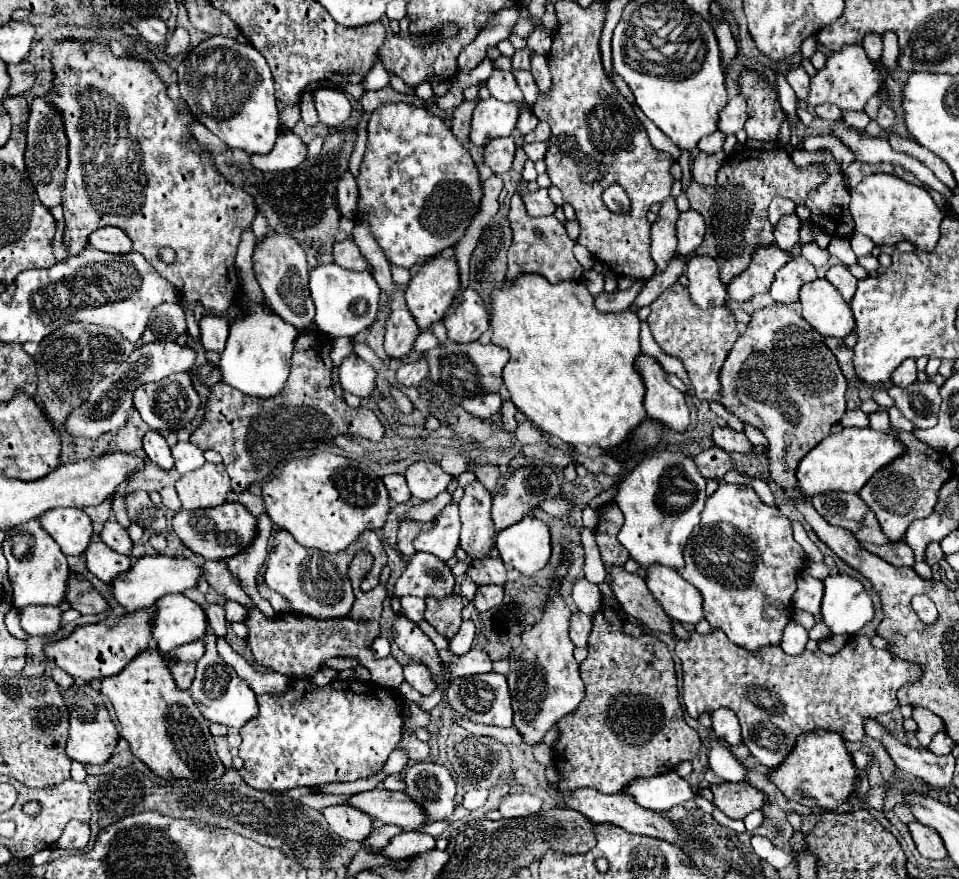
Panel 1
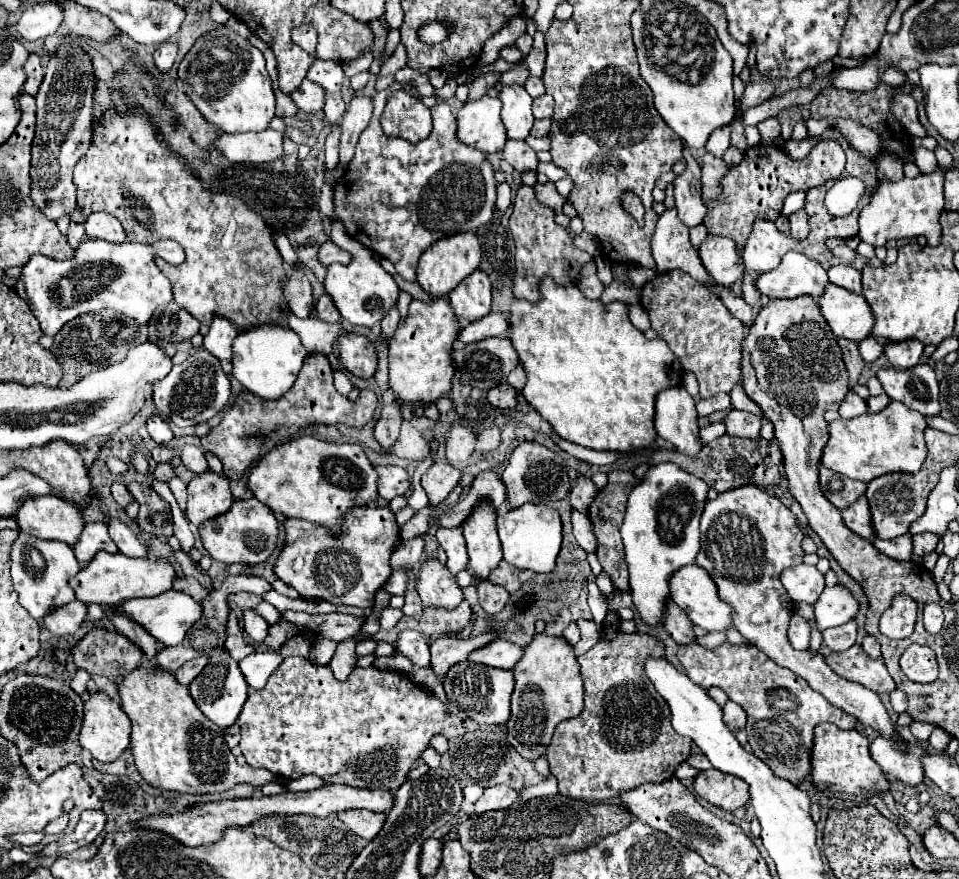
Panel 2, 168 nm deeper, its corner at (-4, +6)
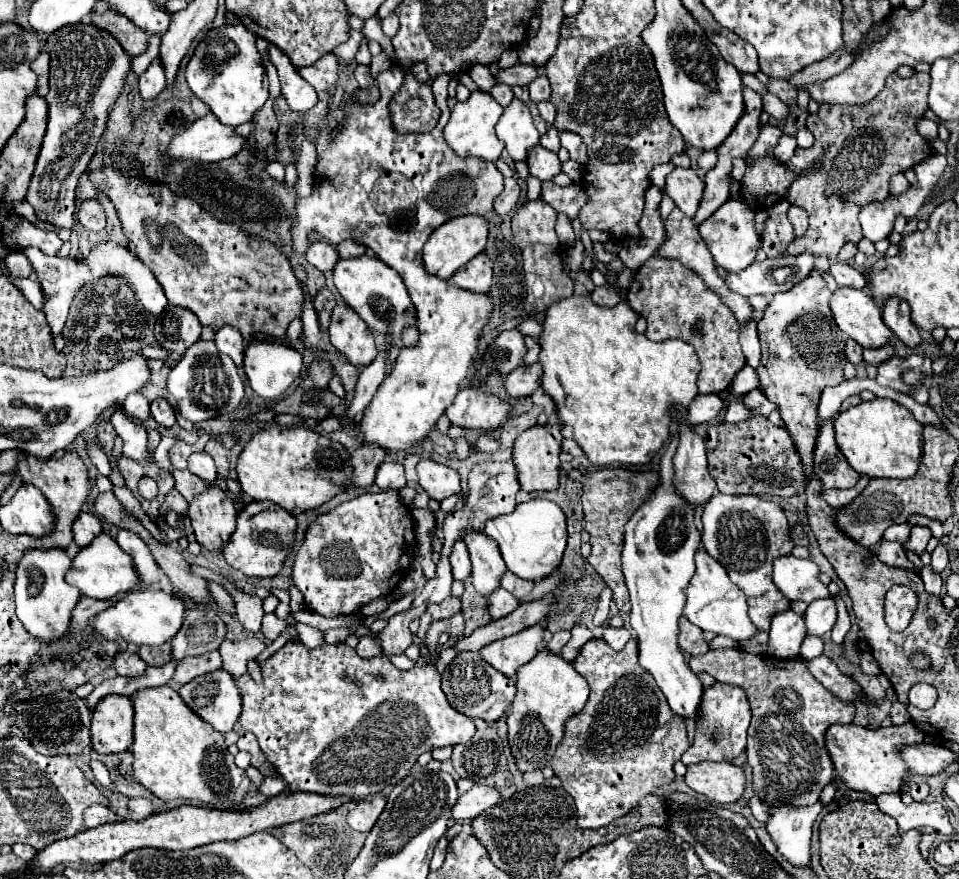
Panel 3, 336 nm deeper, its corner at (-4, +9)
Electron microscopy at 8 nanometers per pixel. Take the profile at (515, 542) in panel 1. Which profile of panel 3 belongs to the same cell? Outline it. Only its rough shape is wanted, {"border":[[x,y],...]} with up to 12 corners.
{"border":[[546,499],[488,519],[508,569],[540,581],[562,561],[566,515]]}

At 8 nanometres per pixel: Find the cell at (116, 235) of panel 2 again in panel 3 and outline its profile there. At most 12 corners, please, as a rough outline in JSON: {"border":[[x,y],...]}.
{"border":[[96,199],[78,207],[78,223],[90,231],[106,225],[106,213]]}

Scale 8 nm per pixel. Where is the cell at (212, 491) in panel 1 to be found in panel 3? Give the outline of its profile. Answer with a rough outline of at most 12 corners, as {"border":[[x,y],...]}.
{"border":[[212,487],[190,503],[196,541],[220,553],[236,529],[236,503]]}

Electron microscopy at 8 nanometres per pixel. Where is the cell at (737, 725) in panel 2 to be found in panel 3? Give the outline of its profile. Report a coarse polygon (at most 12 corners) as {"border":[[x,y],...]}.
{"border":[[716,681],[696,713],[684,765],[734,761],[746,747],[744,689]]}

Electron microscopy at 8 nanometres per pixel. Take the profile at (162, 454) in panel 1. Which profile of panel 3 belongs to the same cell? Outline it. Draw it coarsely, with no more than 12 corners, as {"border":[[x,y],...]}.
{"border":[[166,399],[152,401],[152,417],[164,427],[176,423],[174,407]]}

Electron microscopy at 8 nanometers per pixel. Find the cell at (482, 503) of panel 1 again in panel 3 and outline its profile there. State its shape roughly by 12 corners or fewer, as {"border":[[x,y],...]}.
{"border":[[466,535],[472,585],[480,595],[500,587],[506,563],[486,535]]}

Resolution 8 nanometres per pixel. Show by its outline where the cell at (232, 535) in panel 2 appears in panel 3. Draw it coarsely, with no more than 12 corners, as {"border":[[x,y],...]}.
{"border":[[252,501],[222,555],[248,577],[276,577],[296,517]]}

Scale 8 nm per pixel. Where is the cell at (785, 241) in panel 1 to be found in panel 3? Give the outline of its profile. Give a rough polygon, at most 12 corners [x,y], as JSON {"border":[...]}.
{"border":[[790,207],[788,219],[796,237],[808,229],[808,215],[802,207]]}

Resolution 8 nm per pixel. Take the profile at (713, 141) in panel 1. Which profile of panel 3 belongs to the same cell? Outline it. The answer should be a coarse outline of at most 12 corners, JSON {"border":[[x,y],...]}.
{"border":[[704,151],[698,159],[700,171],[716,165],[716,151]]}

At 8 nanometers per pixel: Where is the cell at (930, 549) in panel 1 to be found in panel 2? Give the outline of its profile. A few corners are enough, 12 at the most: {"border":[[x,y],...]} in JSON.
{"border":[[936,534],[914,536],[914,554],[934,552],[940,538]]}

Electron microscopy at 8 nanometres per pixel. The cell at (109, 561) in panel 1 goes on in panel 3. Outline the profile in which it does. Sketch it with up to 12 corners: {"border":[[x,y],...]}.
{"border":[[82,511],[74,525],[74,543],[86,547],[102,533],[100,519]]}

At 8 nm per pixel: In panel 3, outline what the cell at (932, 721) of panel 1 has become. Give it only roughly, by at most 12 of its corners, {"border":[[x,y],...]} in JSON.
{"border":[[914,723],[832,725],[838,777],[872,797],[900,793],[900,751],[924,743]]}

